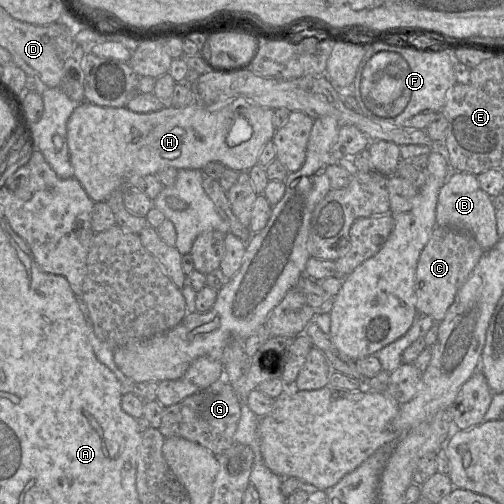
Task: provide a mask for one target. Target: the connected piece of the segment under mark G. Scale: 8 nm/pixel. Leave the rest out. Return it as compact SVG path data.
M223 378L208 389L165 407L158 429L165 438L181 437L202 445L214 455L220 455L234 443L234 434L241 416L241 403L232 384Z

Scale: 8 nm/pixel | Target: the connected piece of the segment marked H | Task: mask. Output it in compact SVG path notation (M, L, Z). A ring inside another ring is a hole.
M244 97L230 103L202 105L194 102L185 107L166 105L151 113L136 113L127 107L104 107L87 101L79 103L67 123L67 142L74 177L94 202L107 201L115 191L135 186L142 177L154 175L165 168L199 169L209 162L220 162L226 168L249 171L257 164L264 146L276 132L274 109L260 106Z

